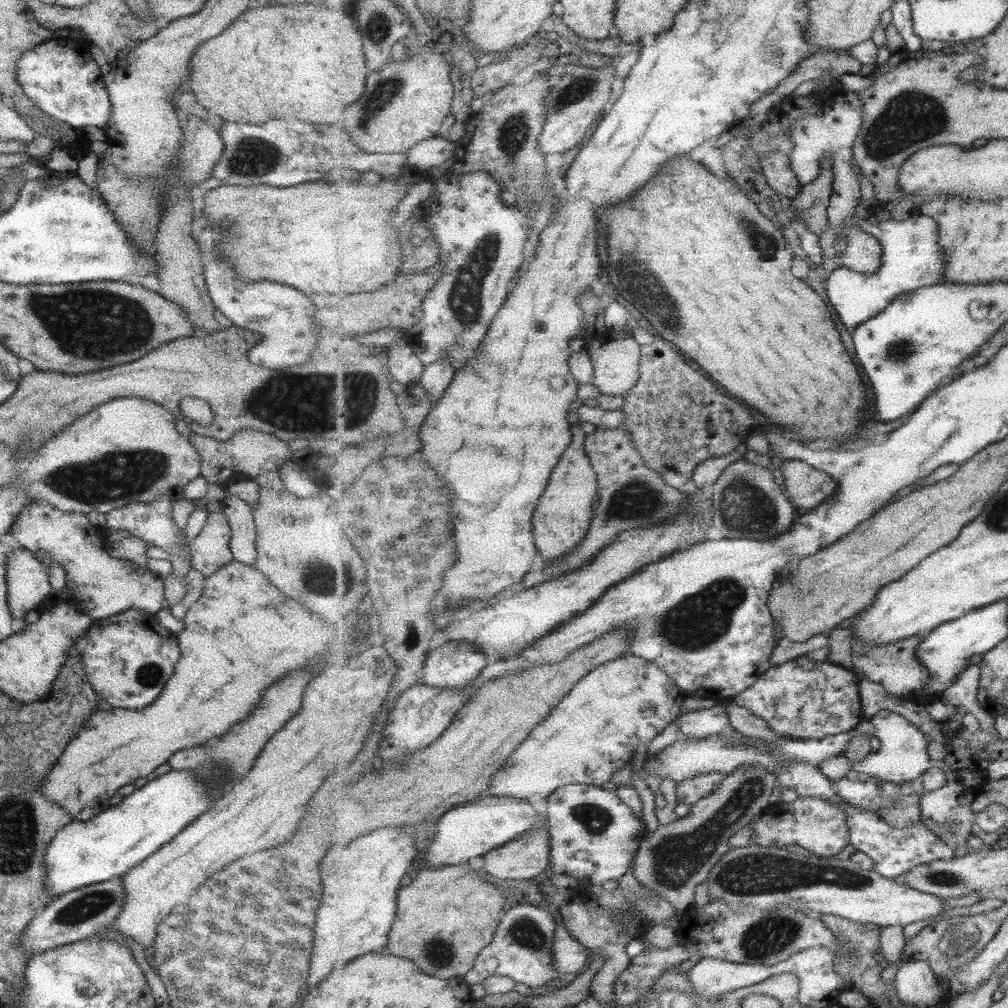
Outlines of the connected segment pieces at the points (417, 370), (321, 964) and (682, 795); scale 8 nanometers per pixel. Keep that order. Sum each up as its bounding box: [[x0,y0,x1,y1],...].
[[389,340,426,385],[305,828,419,989],[676,772,725,805]]

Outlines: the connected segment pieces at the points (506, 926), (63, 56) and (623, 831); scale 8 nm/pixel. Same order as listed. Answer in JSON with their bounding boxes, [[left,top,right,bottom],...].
[[462,903,565,988],[17,37,111,130],[548,784,646,887]]

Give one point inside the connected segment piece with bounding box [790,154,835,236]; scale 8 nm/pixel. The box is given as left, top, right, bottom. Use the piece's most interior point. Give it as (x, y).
(813, 202)

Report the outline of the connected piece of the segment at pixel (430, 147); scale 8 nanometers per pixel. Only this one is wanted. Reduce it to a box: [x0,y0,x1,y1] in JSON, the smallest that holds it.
[408,136,456,169]

